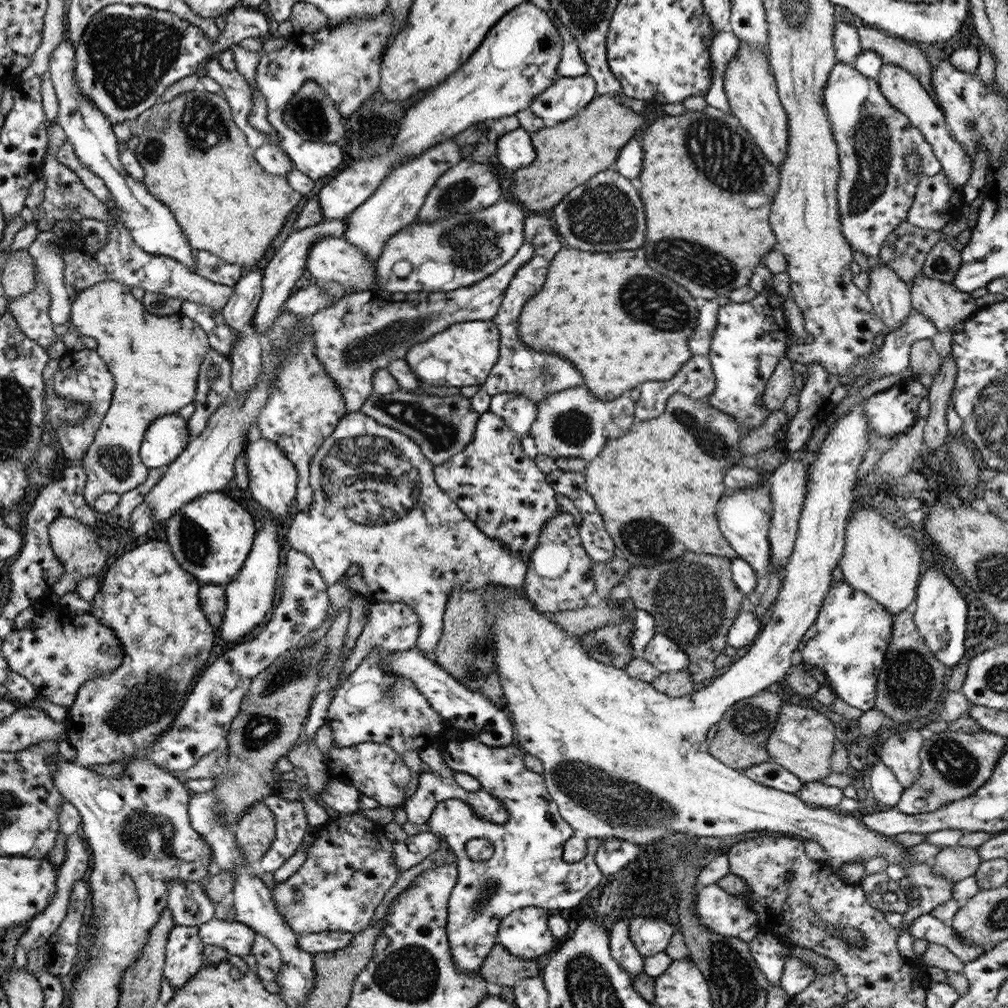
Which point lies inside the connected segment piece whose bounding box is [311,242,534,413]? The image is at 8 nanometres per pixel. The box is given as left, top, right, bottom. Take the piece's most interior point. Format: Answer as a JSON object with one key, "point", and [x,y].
{"point":[363,333]}

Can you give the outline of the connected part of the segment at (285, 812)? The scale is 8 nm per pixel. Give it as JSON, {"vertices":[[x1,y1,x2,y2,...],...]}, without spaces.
{"vertices":[[275,793,264,796,262,802,270,806,277,819,277,838,260,864,264,873,274,873,299,850,308,822,301,800,292,802]]}

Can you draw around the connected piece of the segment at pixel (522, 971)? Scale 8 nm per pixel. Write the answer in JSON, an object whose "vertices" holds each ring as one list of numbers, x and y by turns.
{"vertices":[[494,945,479,968,480,974,488,983,513,988,520,980,540,975,538,959,524,959,512,955,506,947]]}

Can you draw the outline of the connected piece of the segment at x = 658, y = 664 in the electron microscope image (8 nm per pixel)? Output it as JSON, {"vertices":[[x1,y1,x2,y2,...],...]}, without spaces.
{"vertices":[[657,633,640,656,652,663,661,673,674,673,688,668,688,655,664,633]]}

